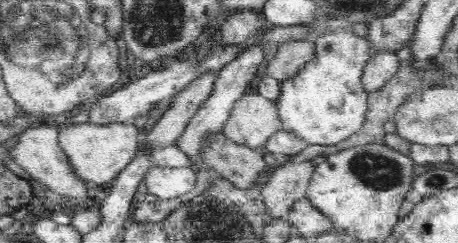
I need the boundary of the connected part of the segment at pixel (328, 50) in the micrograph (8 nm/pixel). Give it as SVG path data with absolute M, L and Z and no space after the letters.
M349 29L324 32L316 39L315 47L316 54L312 61L294 78L281 81L282 90L275 102L283 131L294 133L310 145L332 146L344 142L345 138L350 137L363 125L368 93L364 90L361 78L365 62L375 52L370 50L369 42L365 38L358 37Z

